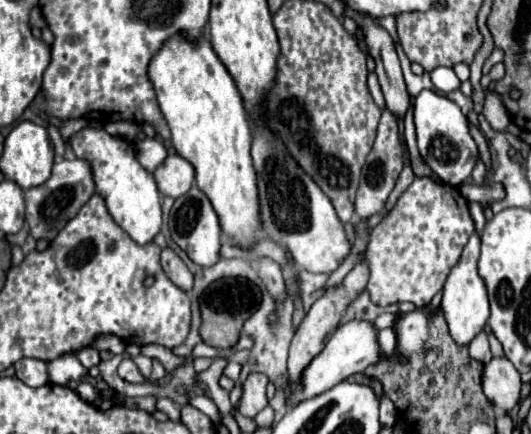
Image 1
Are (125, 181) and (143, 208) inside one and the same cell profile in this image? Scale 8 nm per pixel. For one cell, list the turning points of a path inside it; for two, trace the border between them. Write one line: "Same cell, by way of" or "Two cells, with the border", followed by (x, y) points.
Same cell, by way of (132, 196)

